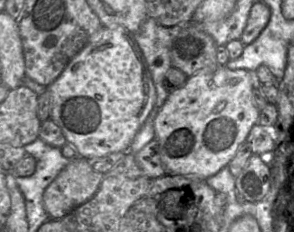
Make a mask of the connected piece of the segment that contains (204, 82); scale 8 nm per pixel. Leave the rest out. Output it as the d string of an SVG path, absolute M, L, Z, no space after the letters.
M214 64L188 77L180 88L169 93L154 121L155 139L159 142L167 175L186 175L206 180L228 165L258 122L260 111L253 98L254 76L255 72L231 70L225 65Z

